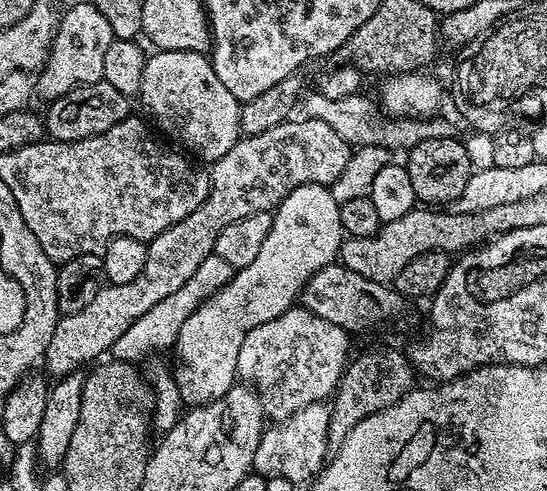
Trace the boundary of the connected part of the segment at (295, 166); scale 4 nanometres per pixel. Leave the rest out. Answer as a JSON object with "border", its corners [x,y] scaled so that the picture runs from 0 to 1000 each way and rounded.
{"border":[[[561,238],[552,242],[554,246],[539,244],[516,246],[506,259],[492,259],[492,267],[477,267],[477,275],[439,277],[437,289],[419,299],[419,308],[411,308],[411,316],[404,316],[404,324],[397,324],[384,338],[386,379],[375,413],[367,413],[367,422],[360,422],[353,438],[331,446],[331,454],[316,454],[316,462],[294,470],[294,479],[274,491],[265,519],[265,552],[258,552],[254,564],[238,570],[236,576],[183,587],[166,607],[166,615],[148,625],[148,633],[110,644],[102,672],[97,674],[97,690],[90,690],[90,707],[82,711],[75,733],[77,747],[95,760],[95,770],[124,766],[128,760],[150,754],[154,749],[150,743],[165,745],[176,731],[186,729],[190,725],[186,719],[201,715],[207,699],[214,699],[214,690],[221,690],[221,682],[229,682],[229,674],[236,674],[236,666],[250,658],[250,650],[258,650],[265,633],[287,625],[294,609],[303,609],[309,601],[316,601],[316,593],[325,593],[333,580],[346,576],[353,552],[360,552],[360,544],[367,544],[367,536],[375,536],[375,527],[391,517],[397,479],[404,479],[404,470],[411,470],[419,454],[433,454],[433,446],[448,446],[455,438],[495,434],[508,426],[514,411],[543,381],[552,377],[603,381],[618,365],[623,348],[631,348],[638,332],[645,310],[644,297],[587,242]]]}

